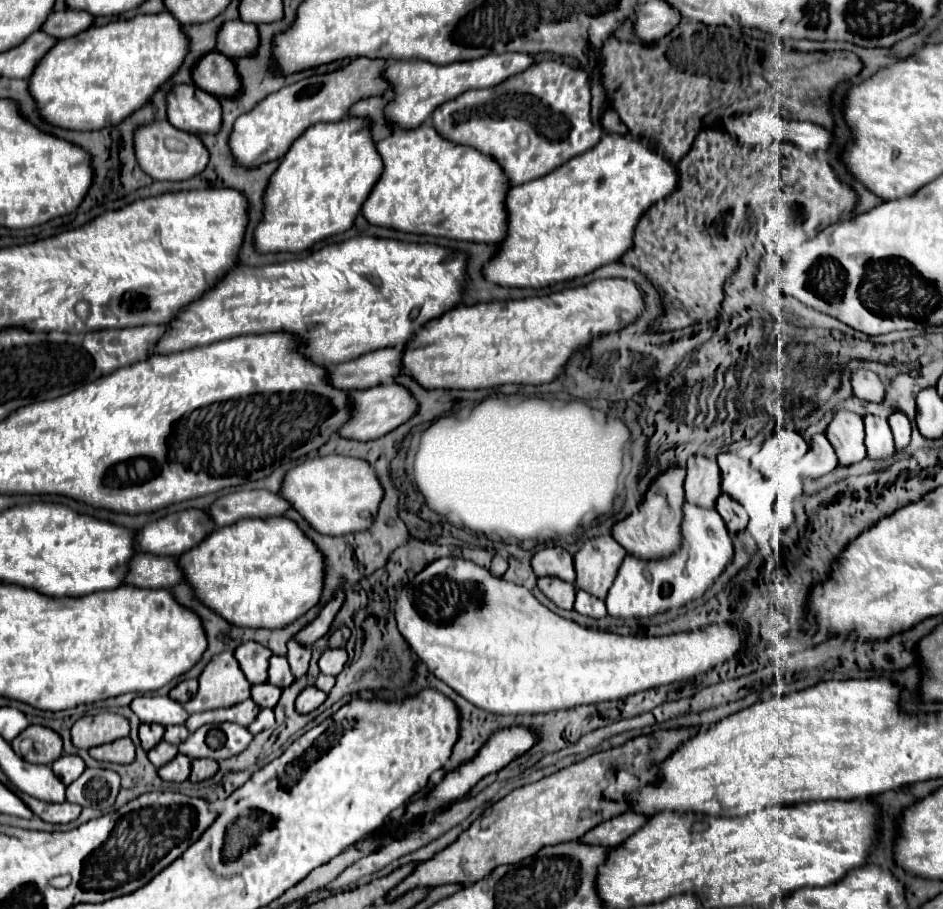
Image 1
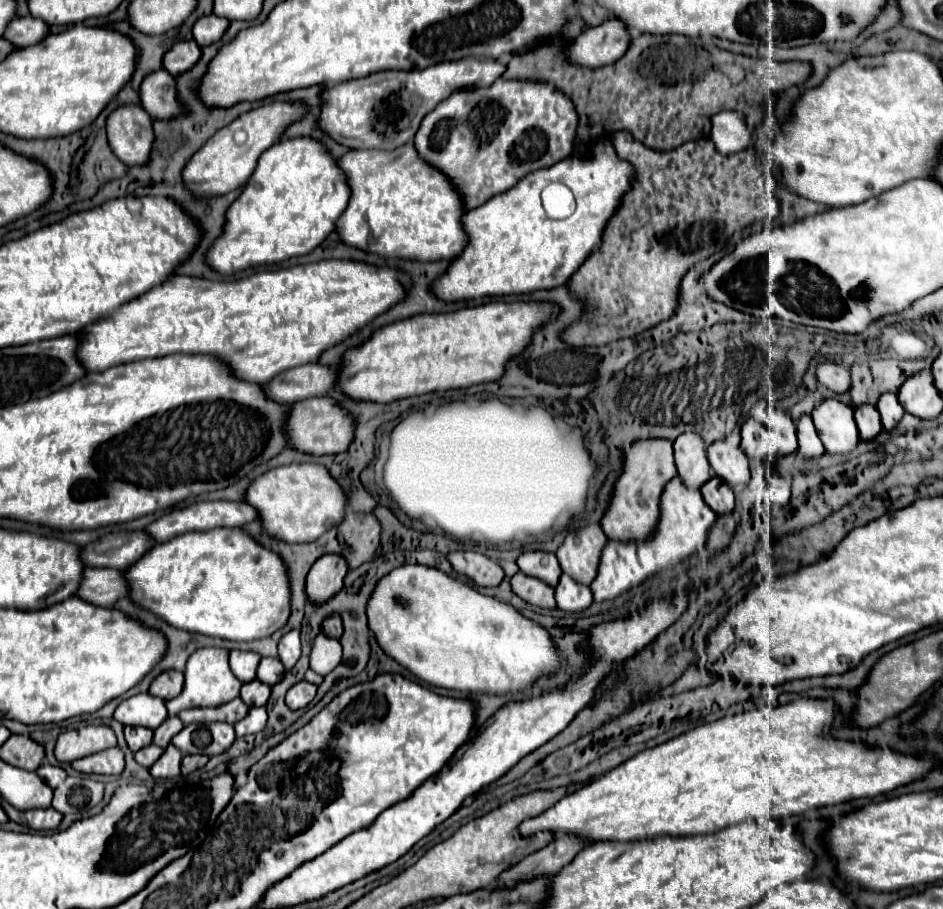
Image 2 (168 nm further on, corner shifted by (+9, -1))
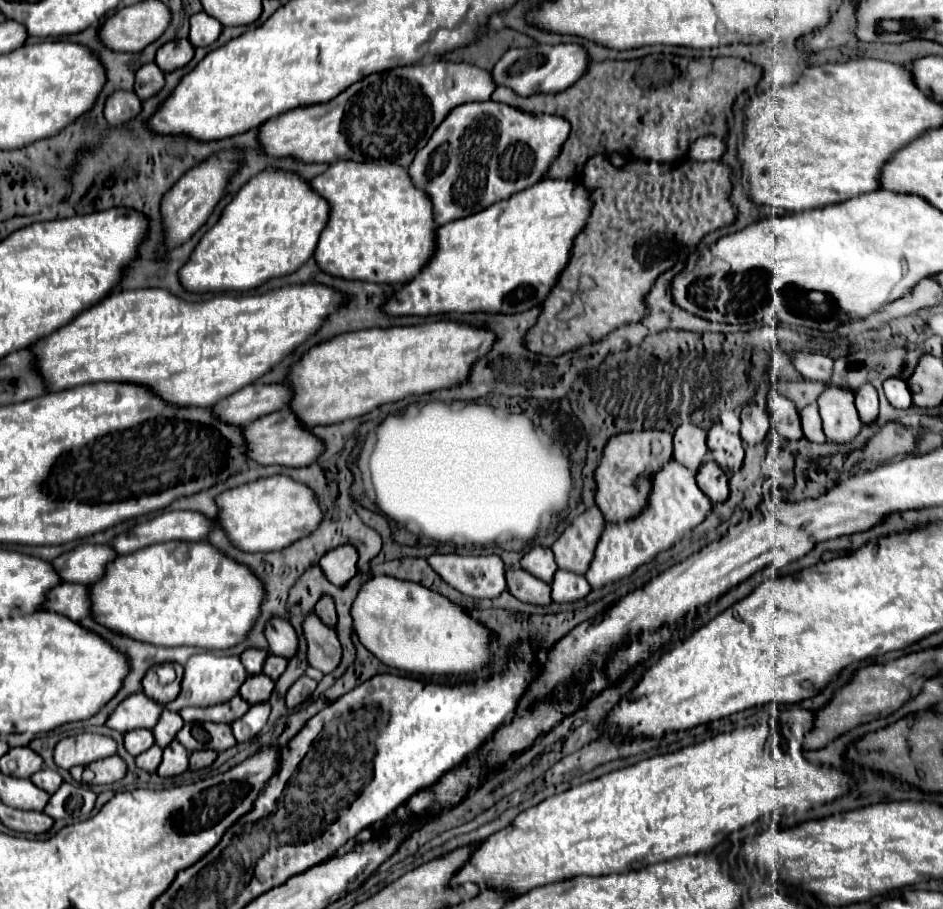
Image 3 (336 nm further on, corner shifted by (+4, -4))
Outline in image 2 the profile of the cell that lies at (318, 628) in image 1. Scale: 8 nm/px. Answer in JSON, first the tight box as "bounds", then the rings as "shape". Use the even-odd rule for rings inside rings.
{"bounds":[306,555,348,603],"shape":[[[340,555],[320,557],[308,573],[308,581],[306,581],[308,599],[316,599],[316,603],[324,603],[332,599],[342,589],[342,579],[346,571],[348,571],[346,561]]]}

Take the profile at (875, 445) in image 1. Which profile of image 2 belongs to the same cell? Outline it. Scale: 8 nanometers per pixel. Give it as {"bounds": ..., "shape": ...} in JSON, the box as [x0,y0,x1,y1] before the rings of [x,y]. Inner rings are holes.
{"bounds":[854,405,882,441],"shape":[[[860,405],[854,409],[856,413],[856,423],[858,423],[858,431],[860,431],[860,439],[862,441],[870,441],[874,439],[880,431],[882,431],[882,423],[880,423],[880,413],[876,407],[872,405]]]}

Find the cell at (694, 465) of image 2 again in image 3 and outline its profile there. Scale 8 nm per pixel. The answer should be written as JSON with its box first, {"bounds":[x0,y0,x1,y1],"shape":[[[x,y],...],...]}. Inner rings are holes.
{"bounds":[673,424,707,472],"shape":[[[681,424],[673,434],[673,458],[697,472],[707,452],[707,434],[695,424]]]}

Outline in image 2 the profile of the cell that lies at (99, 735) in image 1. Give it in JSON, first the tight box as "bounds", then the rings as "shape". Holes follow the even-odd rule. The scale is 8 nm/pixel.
{"bounds":[56,725,116,761],"shape":[[[86,725],[58,737],[56,757],[58,761],[74,761],[108,747],[116,747],[114,731],[108,725]]]}

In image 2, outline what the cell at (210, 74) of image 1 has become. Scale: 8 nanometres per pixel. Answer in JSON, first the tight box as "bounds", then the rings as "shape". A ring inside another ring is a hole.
{"bounds":[164,41,202,75],"shape":[[[182,41],[182,43],[176,43],[166,55],[164,55],[164,69],[170,73],[170,75],[180,75],[188,69],[192,69],[198,59],[200,59],[202,51],[200,47],[196,45],[196,41]]]}

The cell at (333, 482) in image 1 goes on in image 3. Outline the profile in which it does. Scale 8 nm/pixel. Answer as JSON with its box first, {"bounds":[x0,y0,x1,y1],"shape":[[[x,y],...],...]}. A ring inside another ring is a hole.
{"bounds":[215,476,321,552],"shape":[[[271,476],[225,490],[215,498],[215,504],[219,508],[217,524],[229,542],[245,552],[283,550],[299,538],[309,536],[321,522],[321,510],[313,490],[289,476]]]}

